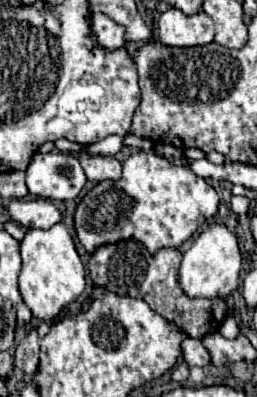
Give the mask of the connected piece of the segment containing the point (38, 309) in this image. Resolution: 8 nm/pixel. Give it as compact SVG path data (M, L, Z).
M63 223L51 229L29 229L21 241L23 269L19 275L19 291L33 317L39 321L53 321L69 303L73 303L85 289L85 269L75 251L73 239Z

